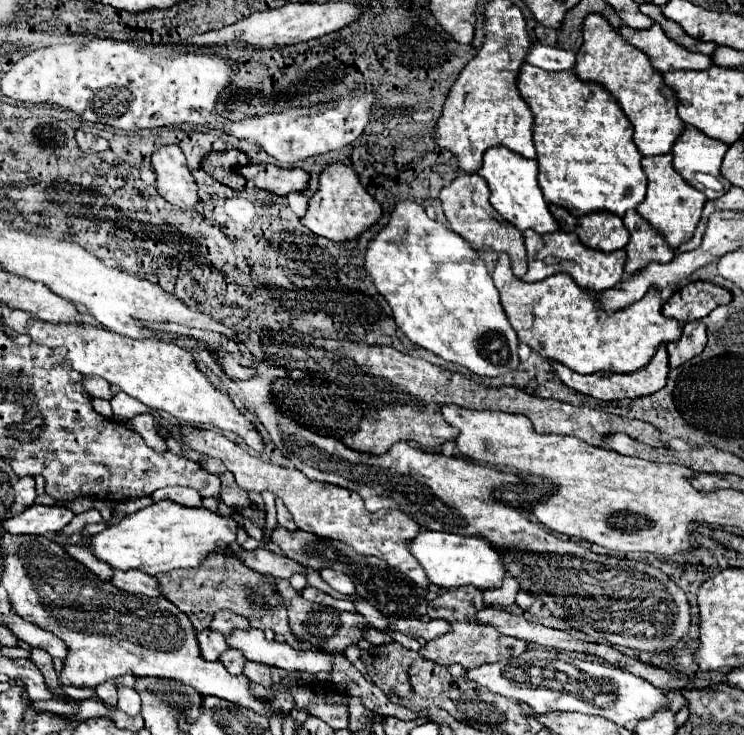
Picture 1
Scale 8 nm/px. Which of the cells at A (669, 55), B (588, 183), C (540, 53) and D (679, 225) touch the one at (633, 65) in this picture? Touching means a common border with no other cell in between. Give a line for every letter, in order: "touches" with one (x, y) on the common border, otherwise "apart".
A: touches (640, 50)
B: touches (617, 103)
C: touches (575, 61)
D: touches (656, 155)

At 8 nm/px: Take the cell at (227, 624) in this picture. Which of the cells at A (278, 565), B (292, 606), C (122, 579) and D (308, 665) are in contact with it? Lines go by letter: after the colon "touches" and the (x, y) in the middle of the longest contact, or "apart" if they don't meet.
A: apart
B: apart
C: apart
D: touches (237, 628)

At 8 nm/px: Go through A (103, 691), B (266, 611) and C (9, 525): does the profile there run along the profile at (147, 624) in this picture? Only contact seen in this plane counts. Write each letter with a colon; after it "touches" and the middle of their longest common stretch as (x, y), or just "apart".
A: touches (101, 683)
B: touches (181, 611)
C: touches (26, 534)

